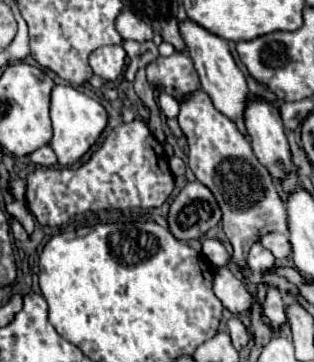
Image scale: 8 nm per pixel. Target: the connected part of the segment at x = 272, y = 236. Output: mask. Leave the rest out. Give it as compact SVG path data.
M267 233L259 237L259 243L267 247L277 259L289 257L291 255L291 245L287 245L287 235L283 233Z

